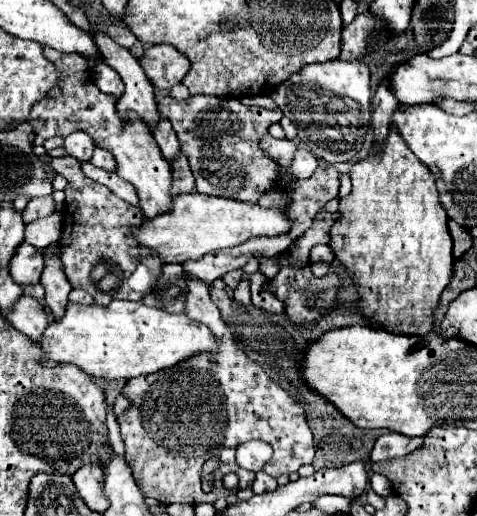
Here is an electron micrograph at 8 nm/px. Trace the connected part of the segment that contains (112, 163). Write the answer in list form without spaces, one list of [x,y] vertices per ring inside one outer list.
[[[94,148],[94,156],[92,156],[92,164],[106,170],[106,172],[116,172],[116,160],[114,156],[108,152],[108,150],[102,150],[102,148]]]

